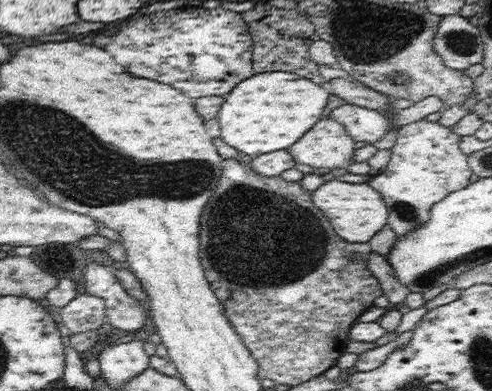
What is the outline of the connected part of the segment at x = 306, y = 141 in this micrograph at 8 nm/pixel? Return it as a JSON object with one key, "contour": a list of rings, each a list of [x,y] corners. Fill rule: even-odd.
{"contour":[[[330,118],[317,123],[288,152],[296,163],[315,169],[347,168],[354,159],[355,141],[338,121]]]}

